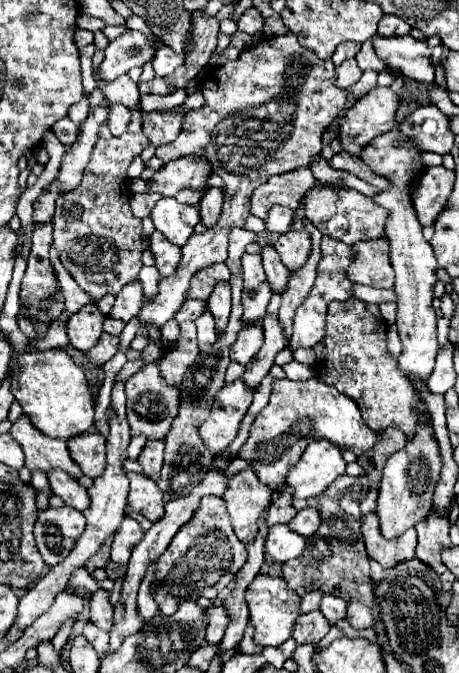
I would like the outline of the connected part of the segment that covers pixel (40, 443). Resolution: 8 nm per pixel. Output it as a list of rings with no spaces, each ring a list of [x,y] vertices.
[[[22,414],[12,424],[10,434],[20,442],[22,450],[26,454],[26,466],[32,472],[42,470],[48,474],[52,468],[60,468],[76,480],[82,476],[80,468],[70,458],[66,442],[64,440],[52,440],[52,438],[36,432],[36,428],[32,428],[32,424],[28,424],[28,416]]]

